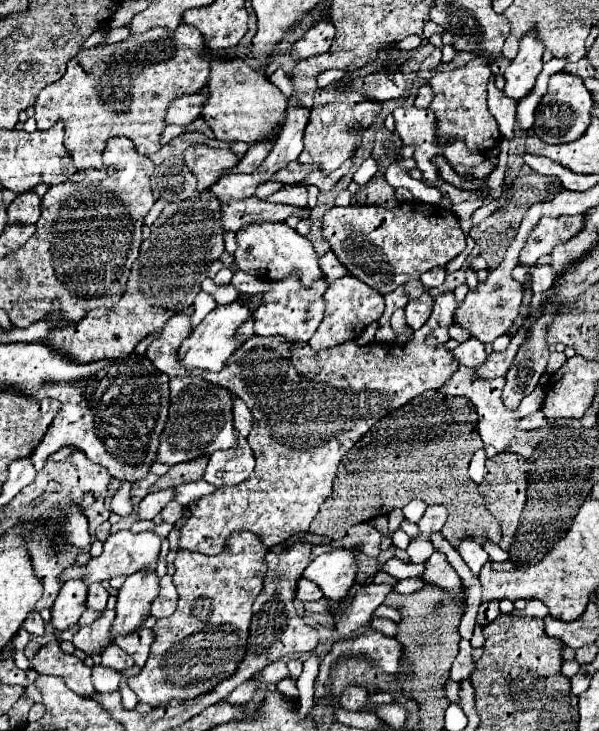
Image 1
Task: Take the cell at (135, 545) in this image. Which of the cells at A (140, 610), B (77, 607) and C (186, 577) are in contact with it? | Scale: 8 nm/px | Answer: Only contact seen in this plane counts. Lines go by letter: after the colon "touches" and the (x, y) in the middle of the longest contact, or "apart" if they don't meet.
A: touches (141, 572)
B: touches (76, 578)
C: apart

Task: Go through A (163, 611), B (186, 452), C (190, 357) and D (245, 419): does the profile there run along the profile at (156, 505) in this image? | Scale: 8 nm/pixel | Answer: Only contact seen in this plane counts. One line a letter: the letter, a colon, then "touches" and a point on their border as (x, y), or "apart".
A: apart
B: apart
C: apart
D: apart

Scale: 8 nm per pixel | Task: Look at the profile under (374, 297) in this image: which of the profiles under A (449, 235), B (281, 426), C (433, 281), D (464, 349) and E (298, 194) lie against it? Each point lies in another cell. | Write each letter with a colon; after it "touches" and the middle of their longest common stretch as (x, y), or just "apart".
A: touches (366, 284)
B: touches (329, 348)
C: apart
D: apart
E: apart

